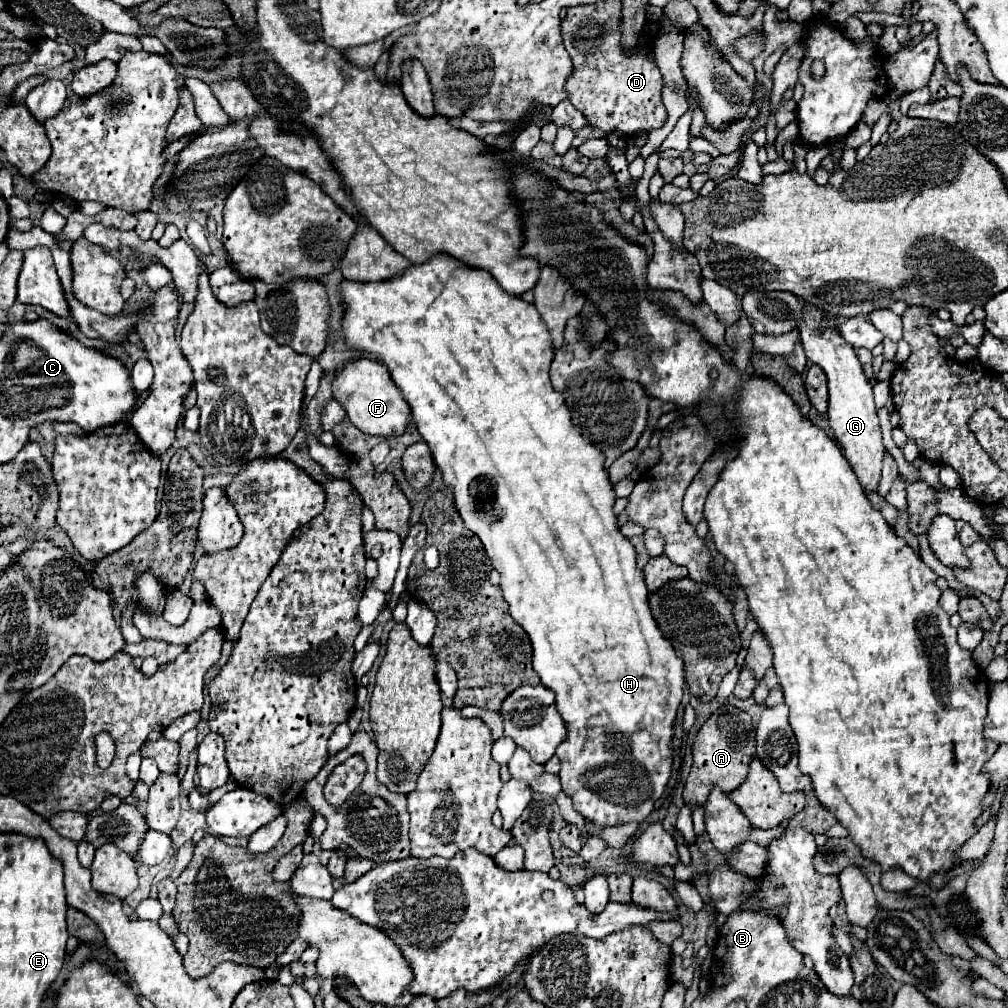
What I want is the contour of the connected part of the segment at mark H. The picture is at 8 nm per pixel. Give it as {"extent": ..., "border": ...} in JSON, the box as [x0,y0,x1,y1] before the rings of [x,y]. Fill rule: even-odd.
{"extent":[337,252,685,826],"border":[[[441,252],[441,254],[435,254],[431,260],[427,260],[427,262],[423,262],[423,264],[411,264],[409,268],[405,268],[403,274],[397,274],[397,276],[393,276],[393,278],[389,278],[389,280],[379,280],[379,282],[353,282],[353,280],[343,278],[343,280],[339,282],[339,286],[337,286],[337,290],[339,290],[339,298],[341,298],[341,302],[343,302],[343,308],[345,308],[345,310],[343,310],[343,320],[341,320],[343,336],[345,336],[345,344],[347,344],[351,350],[357,350],[357,352],[361,352],[361,354],[367,354],[367,356],[371,356],[371,358],[375,358],[375,360],[379,360],[379,362],[383,362],[383,364],[387,366],[391,378],[393,378],[393,382],[395,382],[395,386],[399,388],[399,392],[403,394],[403,398],[405,398],[405,400],[409,402],[409,406],[411,406],[413,420],[415,420],[415,424],[417,424],[417,432],[421,434],[421,438],[423,438],[423,440],[427,442],[427,446],[431,448],[431,454],[433,454],[435,466],[437,466],[437,468],[441,470],[441,474],[443,474],[443,482],[453,490],[457,512],[461,514],[465,526],[467,526],[471,532],[475,532],[475,534],[479,536],[479,540],[483,542],[483,546],[485,546],[485,550],[487,550],[487,554],[489,554],[489,558],[491,558],[493,568],[499,570],[499,574],[501,574],[501,590],[503,590],[503,598],[505,598],[507,604],[509,604],[509,614],[513,616],[513,620],[515,620],[517,624],[523,626],[523,630],[525,630],[525,632],[529,634],[529,638],[531,638],[531,646],[533,646],[533,668],[535,668],[535,672],[539,674],[541,684],[555,692],[555,704],[557,704],[557,710],[559,710],[559,714],[561,714],[561,718],[563,718],[563,722],[565,722],[565,726],[567,726],[567,738],[557,746],[557,752],[555,752],[555,756],[559,756],[559,760],[561,760],[561,772],[559,772],[559,778],[561,778],[561,784],[563,784],[563,792],[573,800],[573,808],[575,808],[577,812],[581,812],[585,818],[589,818],[589,820],[593,820],[593,822],[597,822],[597,824],[601,824],[601,826],[615,826],[615,824],[641,822],[641,820],[645,820],[645,818],[651,814],[655,802],[661,798],[661,794],[663,794],[663,790],[665,790],[665,786],[667,786],[667,782],[669,782],[669,774],[671,774],[671,738],[673,738],[673,722],[675,722],[677,708],[679,708],[679,702],[681,702],[681,696],[683,696],[683,686],[685,686],[683,662],[681,662],[681,658],[677,658],[677,654],[675,654],[671,642],[663,638],[661,630],[657,628],[657,624],[655,624],[655,620],[653,620],[653,614],[651,614],[651,610],[649,610],[649,602],[647,602],[649,590],[647,590],[647,586],[645,586],[645,582],[643,582],[643,572],[641,572],[641,570],[637,568],[637,564],[635,564],[635,556],[637,556],[637,554],[635,554],[635,548],[633,548],[633,544],[629,542],[629,538],[625,538],[625,536],[619,532],[619,528],[617,528],[617,524],[615,524],[615,514],[613,514],[615,494],[613,494],[613,484],[609,482],[607,472],[603,470],[603,454],[601,454],[601,452],[599,452],[591,442],[585,442],[585,440],[581,438],[581,432],[579,432],[577,426],[571,422],[571,416],[569,416],[569,410],[567,410],[565,398],[563,398],[559,392],[555,392],[553,386],[551,386],[551,382],[549,382],[549,364],[551,364],[551,360],[553,360],[551,336],[549,336],[545,324],[541,322],[537,308],[535,308],[533,304],[525,302],[525,300],[519,298],[519,296],[513,296],[513,294],[503,292],[503,288],[495,282],[495,278],[493,278],[487,270],[473,268],[473,266],[465,266],[463,262],[451,258],[449,254],[443,254],[443,252]]]}

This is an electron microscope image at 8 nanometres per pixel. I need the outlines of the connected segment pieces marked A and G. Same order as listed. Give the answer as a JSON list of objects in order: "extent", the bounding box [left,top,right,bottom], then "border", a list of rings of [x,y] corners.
[{"extent":[683,704,755,804],"border":[[[721,704],[717,712],[713,712],[693,742],[693,766],[689,778],[685,782],[683,800],[693,804],[703,804],[713,786],[719,786],[723,792],[735,790],[747,778],[747,766],[755,754],[755,730],[751,724],[751,716],[745,710],[739,710],[731,704]]]},{"extent":[799,304,885,492],"border":[[[805,304],[805,312],[799,324],[803,350],[807,354],[807,360],[811,364],[817,364],[823,368],[829,380],[829,426],[841,444],[845,458],[849,460],[853,472],[857,474],[859,484],[863,490],[877,492],[879,478],[881,478],[881,462],[885,446],[881,442],[881,428],[877,418],[877,408],[873,404],[873,390],[871,382],[865,378],[863,368],[857,360],[855,350],[839,336],[837,328],[833,330],[819,330],[819,320],[823,318],[823,312],[819,312],[815,306]]]}]

